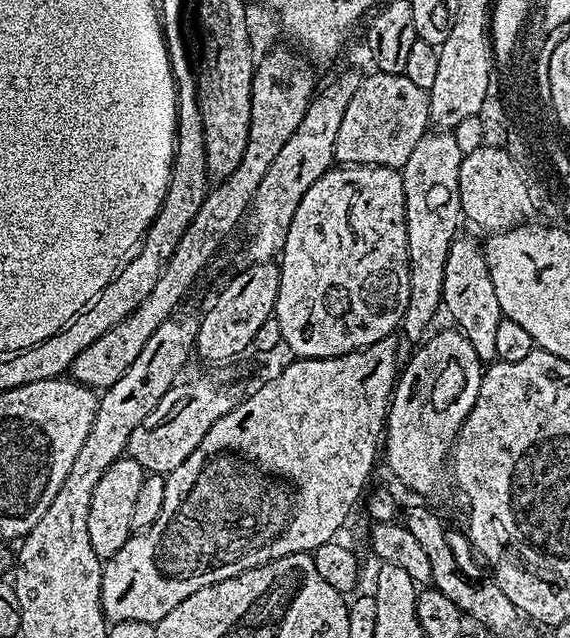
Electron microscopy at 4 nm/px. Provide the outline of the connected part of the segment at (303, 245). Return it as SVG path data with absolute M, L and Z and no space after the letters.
M345 164L335 165L333 168L324 172L324 176L320 176L320 180L316 180L316 184L312 184L312 188L308 188L308 192L304 192L304 200L300 200L300 208L296 208L296 216L292 216L292 224L288 228L288 240L284 240L284 248L280 255L280 292L276 296L276 304L272 317L280 324L280 332L285 349L290 349L291 355L298 358L335 358L336 356L344 356L351 354L354 350L363 350L366 346L376 344L376 340L384 340L391 337L401 327L402 317L404 316L404 308L408 308L408 268L410 261L408 260L408 236L406 235L406 205L404 204L404 184L402 183L401 173L387 166L347 166Z

